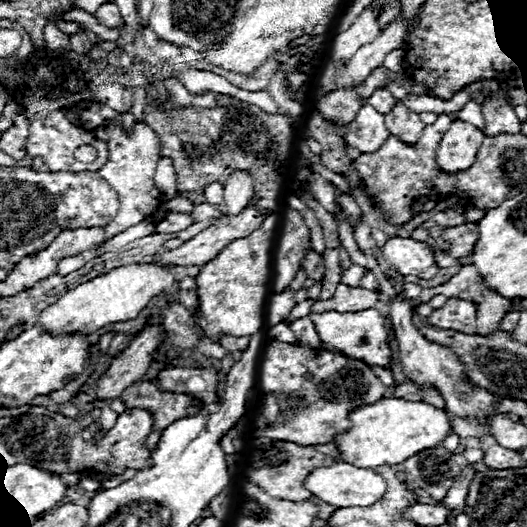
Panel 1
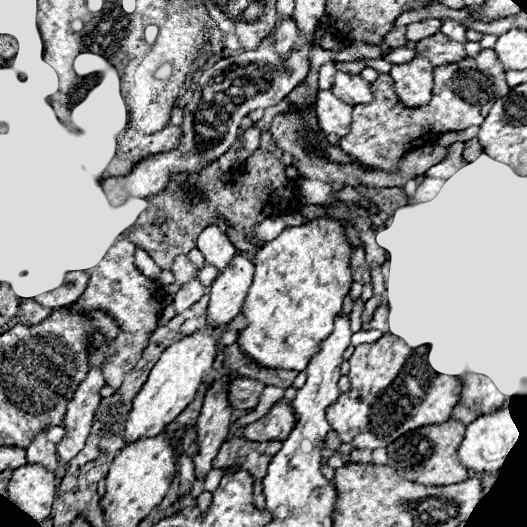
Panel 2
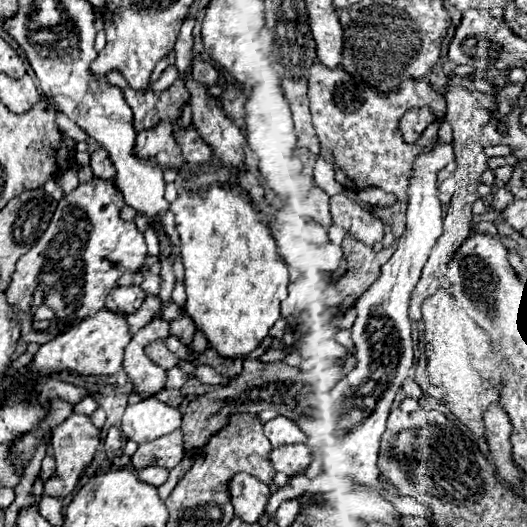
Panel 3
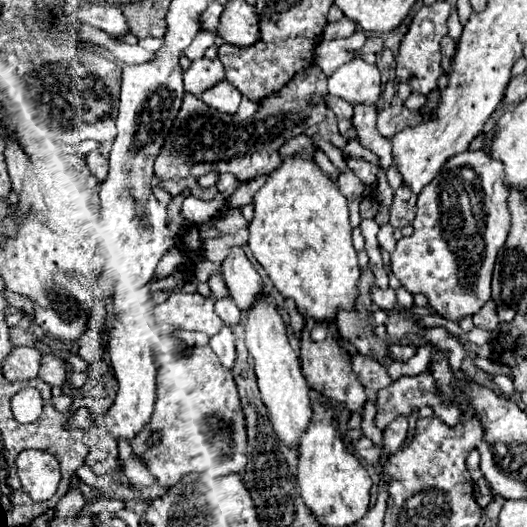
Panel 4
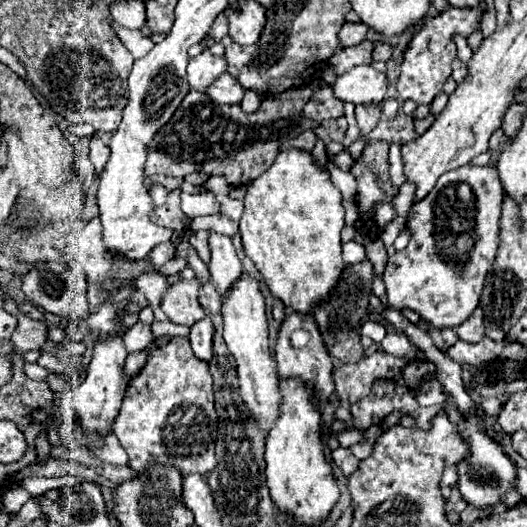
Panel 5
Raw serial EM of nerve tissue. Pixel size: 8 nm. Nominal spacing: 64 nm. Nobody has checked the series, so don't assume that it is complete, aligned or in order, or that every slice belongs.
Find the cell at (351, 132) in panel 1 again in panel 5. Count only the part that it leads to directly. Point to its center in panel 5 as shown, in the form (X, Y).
(225, 91)

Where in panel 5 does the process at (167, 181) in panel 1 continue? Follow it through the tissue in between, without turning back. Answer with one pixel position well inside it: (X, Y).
(138, 337)

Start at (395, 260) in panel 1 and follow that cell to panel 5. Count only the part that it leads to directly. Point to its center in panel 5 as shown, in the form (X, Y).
(362, 85)

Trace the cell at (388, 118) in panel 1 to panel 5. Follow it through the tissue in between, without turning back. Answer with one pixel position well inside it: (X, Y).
(203, 71)

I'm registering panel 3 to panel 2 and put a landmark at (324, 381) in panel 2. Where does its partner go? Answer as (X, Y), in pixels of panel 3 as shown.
(150, 204)

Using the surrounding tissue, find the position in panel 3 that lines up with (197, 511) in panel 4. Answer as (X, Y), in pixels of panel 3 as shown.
(382, 45)

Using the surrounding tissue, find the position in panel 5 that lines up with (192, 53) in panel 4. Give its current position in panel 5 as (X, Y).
(201, 47)

